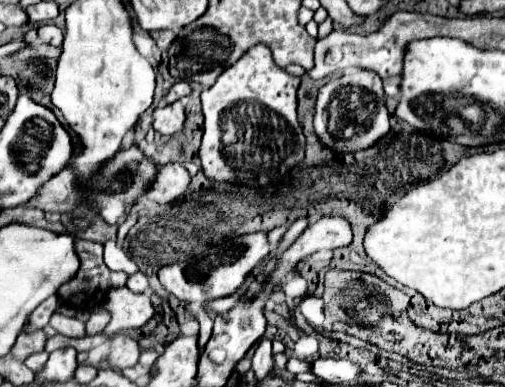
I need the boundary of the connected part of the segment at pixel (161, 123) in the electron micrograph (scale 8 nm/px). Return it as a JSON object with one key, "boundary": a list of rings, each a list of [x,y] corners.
{"boundary":[[[174,101],[164,107],[154,109],[154,129],[162,135],[174,135],[184,125],[184,105],[182,101]]]}

